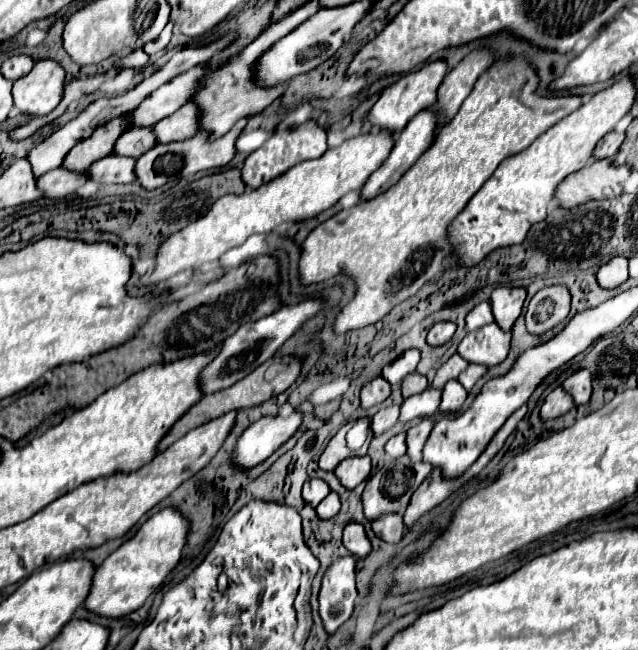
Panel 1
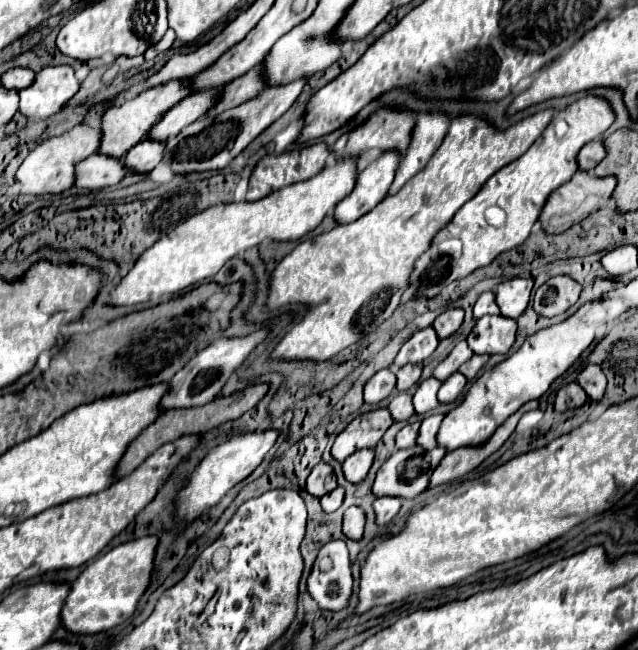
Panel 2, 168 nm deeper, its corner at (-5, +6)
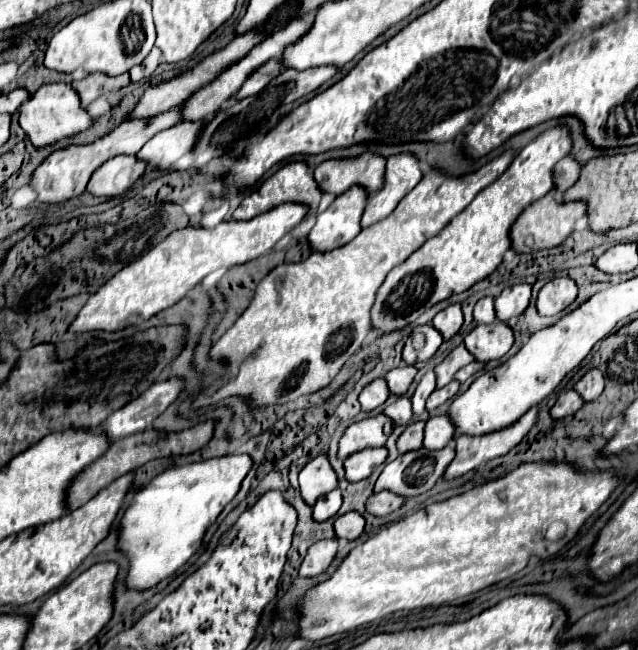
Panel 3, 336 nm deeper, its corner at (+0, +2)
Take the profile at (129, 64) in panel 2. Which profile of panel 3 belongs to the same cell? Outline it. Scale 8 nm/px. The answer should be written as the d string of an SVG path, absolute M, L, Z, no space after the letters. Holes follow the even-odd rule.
M89 74L87 78L75 82L73 88L81 98L83 108L91 104L95 98L99 98L105 92L117 90L121 86L129 84L129 74L121 74L121 76L107 76L107 74Z

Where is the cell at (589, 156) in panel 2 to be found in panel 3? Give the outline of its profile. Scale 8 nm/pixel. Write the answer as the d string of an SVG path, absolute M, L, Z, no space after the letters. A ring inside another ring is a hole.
M569 154L565 160L561 160L561 162L555 166L557 190L565 192L567 188L571 188L571 186L579 180L579 174L581 174L581 164L577 162L575 156Z

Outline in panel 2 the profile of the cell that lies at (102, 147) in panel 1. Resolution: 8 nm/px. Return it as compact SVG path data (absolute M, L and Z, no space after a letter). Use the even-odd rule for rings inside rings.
M180 78L180 80L170 80L164 84L158 84L150 90L144 90L142 94L128 98L124 104L112 106L104 116L102 116L102 144L100 144L100 152L102 154L110 154L116 158L122 158L128 154L128 150L132 146L136 146L140 140L144 140L144 136L152 130L152 126L166 114L166 110L170 110L172 106L176 106L180 100L184 100L188 94L192 92L190 86L190 78Z

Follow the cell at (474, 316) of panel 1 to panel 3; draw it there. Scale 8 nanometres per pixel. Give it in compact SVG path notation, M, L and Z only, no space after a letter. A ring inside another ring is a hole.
M485 296L485 298L481 298L481 300L475 304L473 318L475 318L475 322L479 322L479 324L491 324L491 322L495 320L495 310L493 310L493 298L491 298L491 296Z

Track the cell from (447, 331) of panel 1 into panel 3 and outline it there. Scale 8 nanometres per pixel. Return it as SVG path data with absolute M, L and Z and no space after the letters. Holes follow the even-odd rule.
M451 304L433 318L433 326L439 330L443 340L449 340L451 336L455 336L459 332L461 324L463 324L461 304Z

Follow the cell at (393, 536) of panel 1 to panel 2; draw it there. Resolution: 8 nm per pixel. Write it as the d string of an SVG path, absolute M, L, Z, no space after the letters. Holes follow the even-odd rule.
M376 498L376 502L374 502L376 522L378 524L388 524L398 514L400 504L402 504L400 498Z

